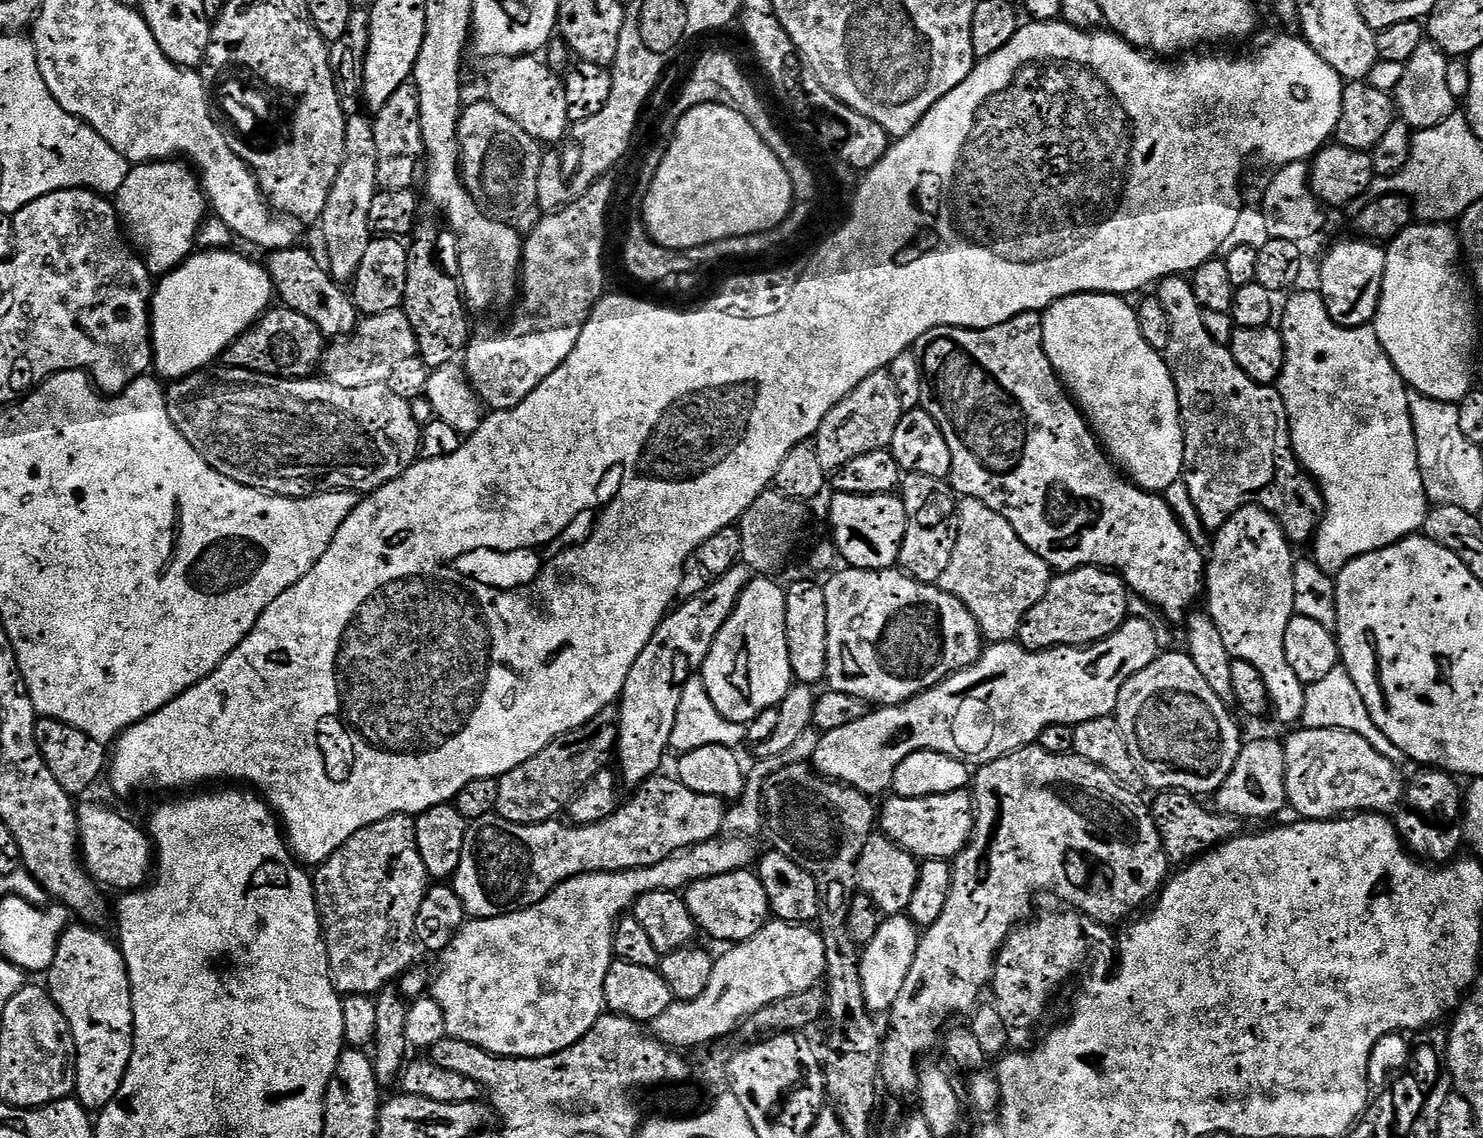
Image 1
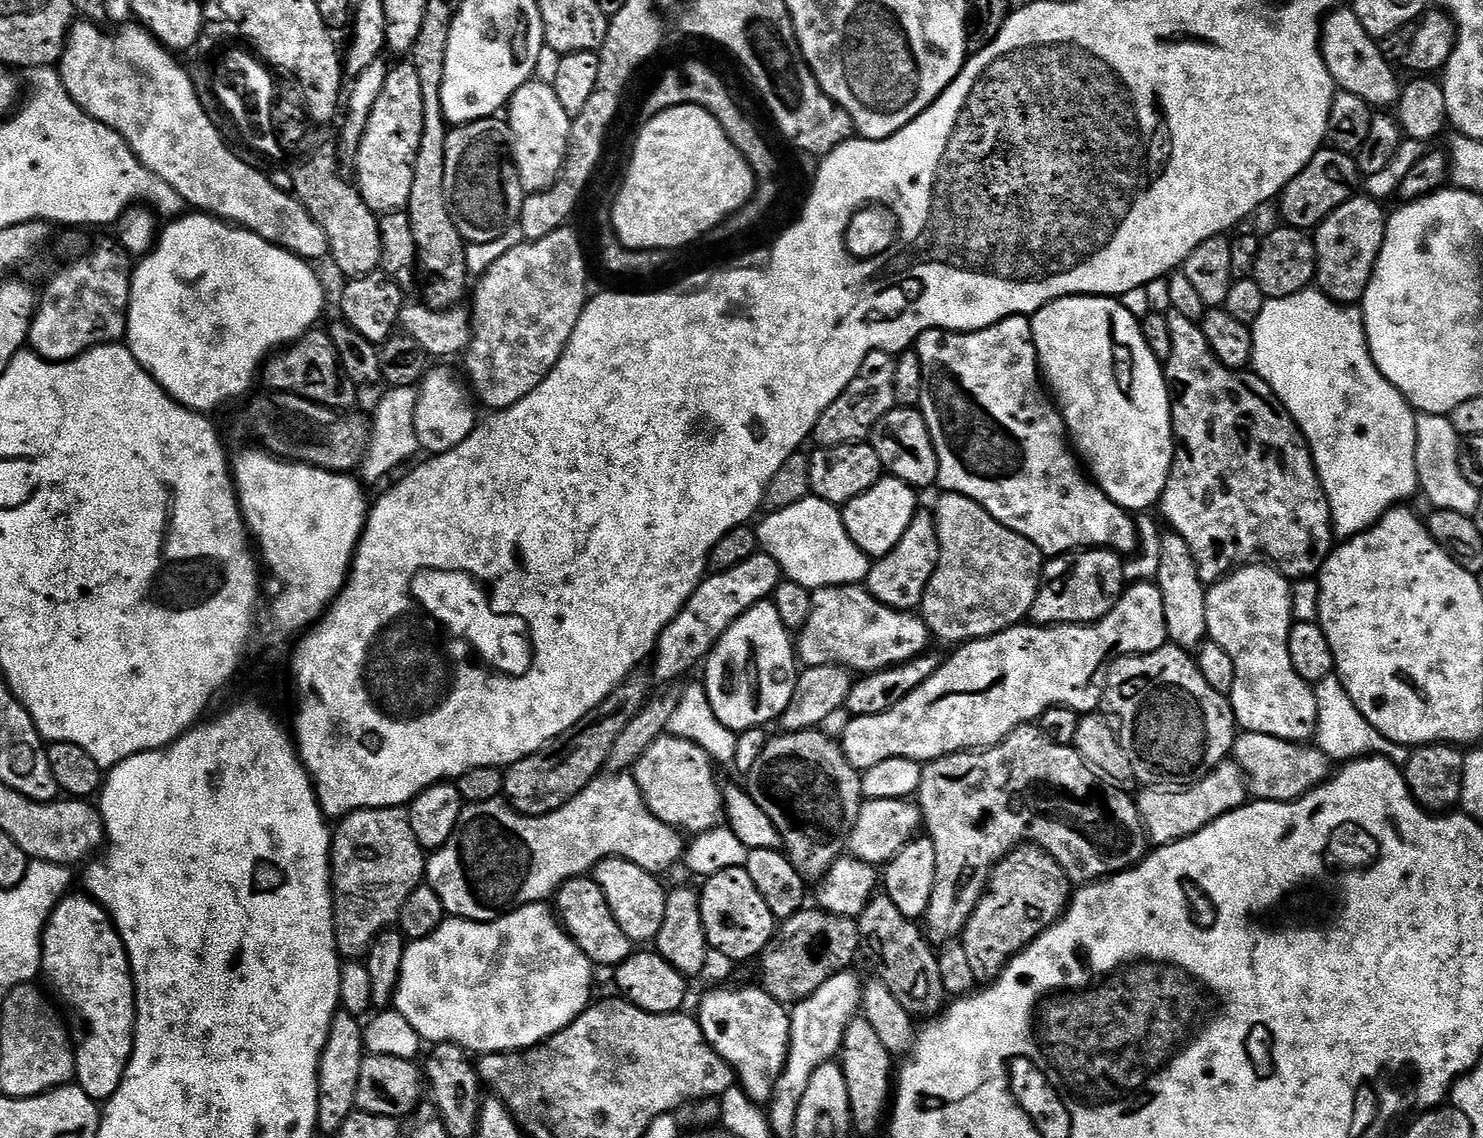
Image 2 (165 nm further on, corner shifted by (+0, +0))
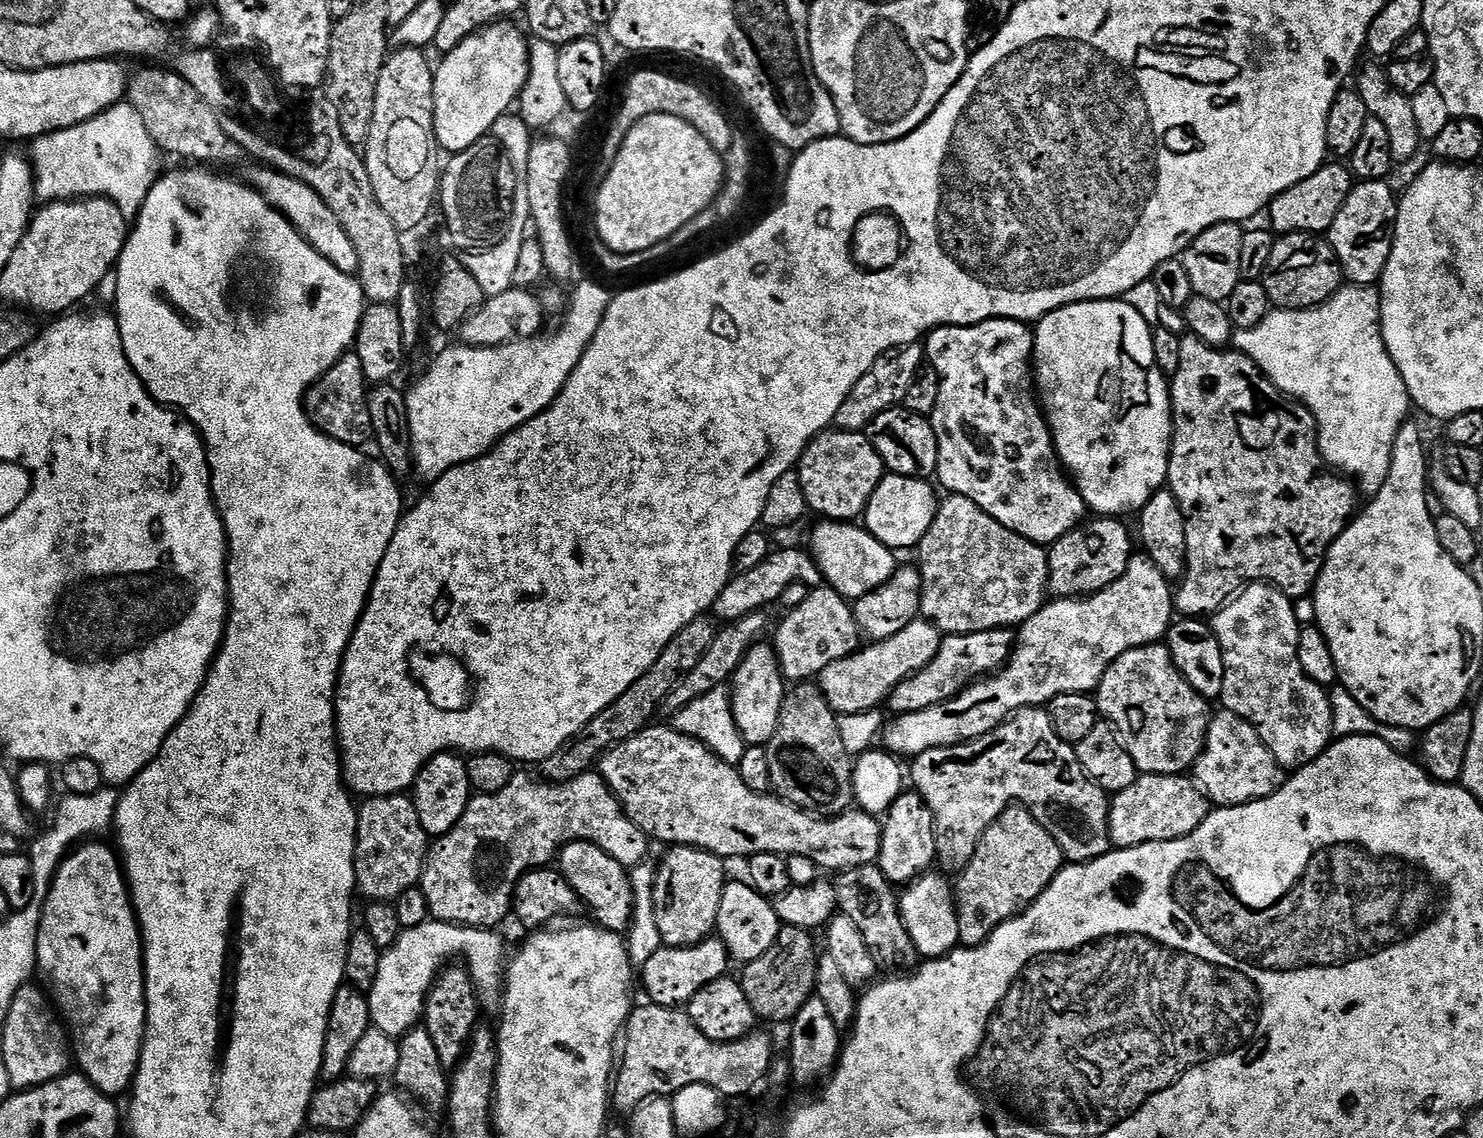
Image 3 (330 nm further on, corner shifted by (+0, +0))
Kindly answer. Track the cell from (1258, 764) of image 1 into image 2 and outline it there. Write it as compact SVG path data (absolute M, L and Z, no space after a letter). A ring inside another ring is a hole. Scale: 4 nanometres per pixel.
M1234 762L1219 764L1209 776L1186 788L1161 790L1156 786L1148 786L1143 791L1141 796L1135 797L1136 809L1140 811L1149 841L1156 846L1173 844L1198 834L1198 830L1210 826L1210 822L1230 814L1235 808L1241 808L1250 796L1244 771Z

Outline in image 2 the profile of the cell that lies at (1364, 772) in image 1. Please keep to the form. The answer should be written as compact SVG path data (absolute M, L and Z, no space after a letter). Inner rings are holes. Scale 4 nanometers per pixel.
M1245 731L1237 735L1234 763L1244 771L1248 791L1258 800L1299 800L1329 779L1334 768L1328 755L1311 743L1295 744L1282 738L1270 738L1266 734Z

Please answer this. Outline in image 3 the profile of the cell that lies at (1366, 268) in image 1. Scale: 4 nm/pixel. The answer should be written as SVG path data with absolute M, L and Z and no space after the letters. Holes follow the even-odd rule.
M1362 180L1353 187L1351 194L1346 198L1342 210L1338 210L1338 218L1326 233L1326 239L1332 245L1336 260L1340 264L1340 271L1348 276L1353 285L1372 286L1379 281L1386 270L1386 262L1390 258L1392 249L1392 231L1396 229L1396 210L1398 207L1397 193L1392 193L1392 188L1384 180Z

